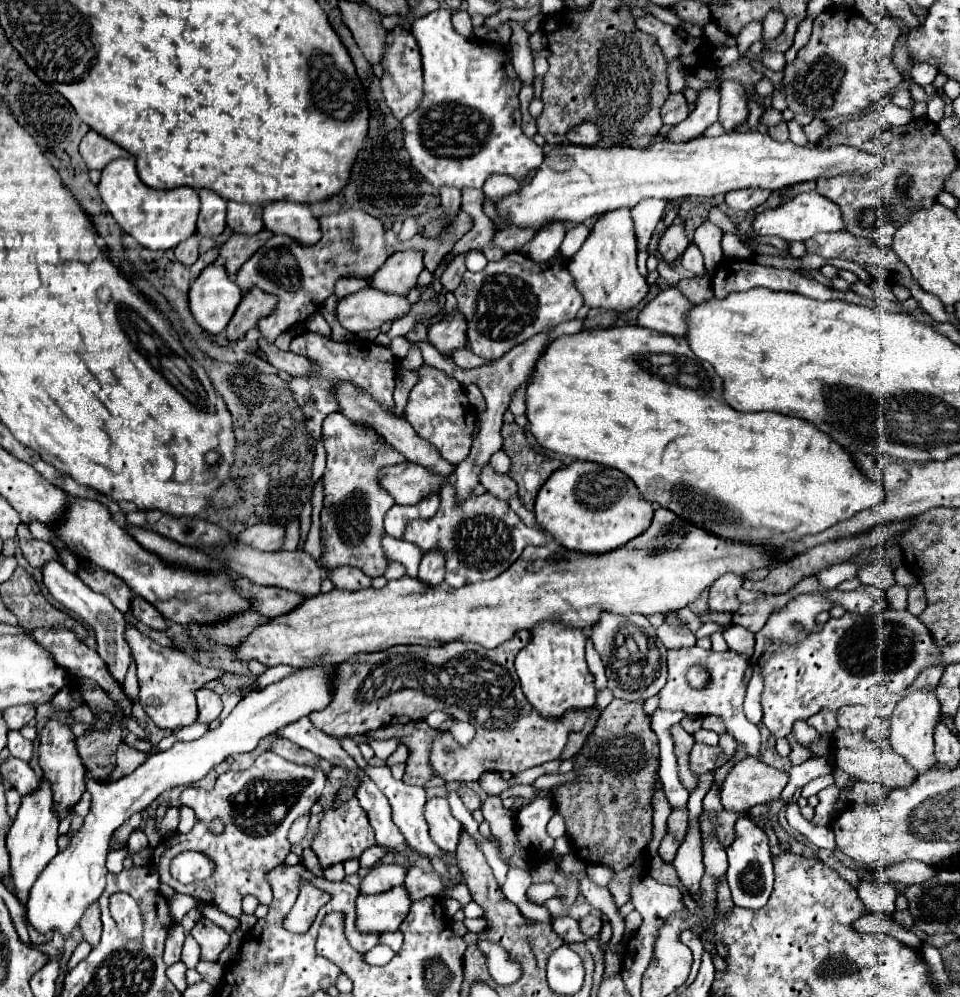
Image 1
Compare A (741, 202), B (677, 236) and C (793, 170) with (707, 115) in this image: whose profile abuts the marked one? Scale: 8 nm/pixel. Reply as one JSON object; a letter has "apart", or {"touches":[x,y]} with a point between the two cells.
{"A":"apart","B":"apart","C":{"touches":[686,140]}}

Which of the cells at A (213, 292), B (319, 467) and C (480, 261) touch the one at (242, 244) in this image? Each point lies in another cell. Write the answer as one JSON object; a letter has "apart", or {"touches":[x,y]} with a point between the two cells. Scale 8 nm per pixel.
{"A":{"touches":[226,270]},"B":"apart","C":"apart"}

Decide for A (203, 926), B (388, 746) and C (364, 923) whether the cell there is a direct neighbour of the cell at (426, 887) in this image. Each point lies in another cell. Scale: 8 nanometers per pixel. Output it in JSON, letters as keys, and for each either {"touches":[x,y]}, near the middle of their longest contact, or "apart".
{"A":"apart","B":"apart","C":{"touches":[407,893]}}

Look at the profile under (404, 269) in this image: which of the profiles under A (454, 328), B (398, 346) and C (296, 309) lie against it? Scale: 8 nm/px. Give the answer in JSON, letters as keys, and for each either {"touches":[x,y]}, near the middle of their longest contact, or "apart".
{"A":"apart","B":"apart","C":{"touches":[378,268]}}

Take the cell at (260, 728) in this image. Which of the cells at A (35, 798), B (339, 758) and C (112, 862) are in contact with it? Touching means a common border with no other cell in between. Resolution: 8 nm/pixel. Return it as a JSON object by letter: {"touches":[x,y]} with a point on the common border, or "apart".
{"A":{"touches":[38,876]},"B":{"touches":[291,722]},"C":{"touches":[105,862]}}

